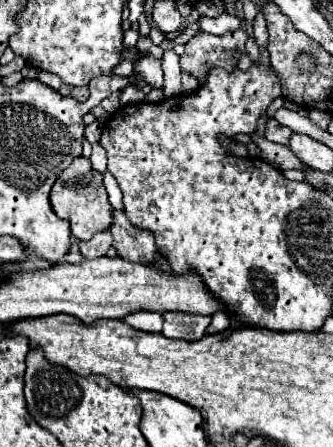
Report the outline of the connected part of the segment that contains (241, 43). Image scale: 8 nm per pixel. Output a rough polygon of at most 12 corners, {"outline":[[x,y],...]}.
{"outline":[[243,28],[195,34],[181,70],[199,78],[211,68],[233,72],[245,54]]}

